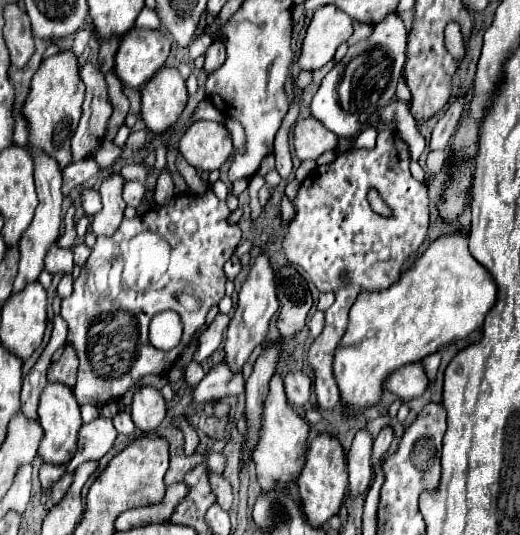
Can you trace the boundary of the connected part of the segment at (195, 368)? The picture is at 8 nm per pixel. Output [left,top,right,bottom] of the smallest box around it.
[185,363,203,387]

